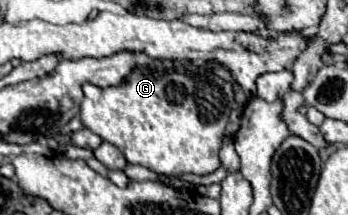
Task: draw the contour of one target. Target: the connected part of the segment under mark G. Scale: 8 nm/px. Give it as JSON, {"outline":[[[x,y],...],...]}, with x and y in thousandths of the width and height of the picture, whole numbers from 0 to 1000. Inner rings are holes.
{"outline":[[[397,279],[397,307],[356,363],[345,400],[282,409],[270,391],[241,400],[241,465],[230,493],[230,558],[270,623],[328,670],[368,763],[420,772],[471,819],[517,809],[603,809],[632,772],[626,698],[638,679],[644,595],[672,502],[672,400],[626,363],[592,298],[546,279]]]}

